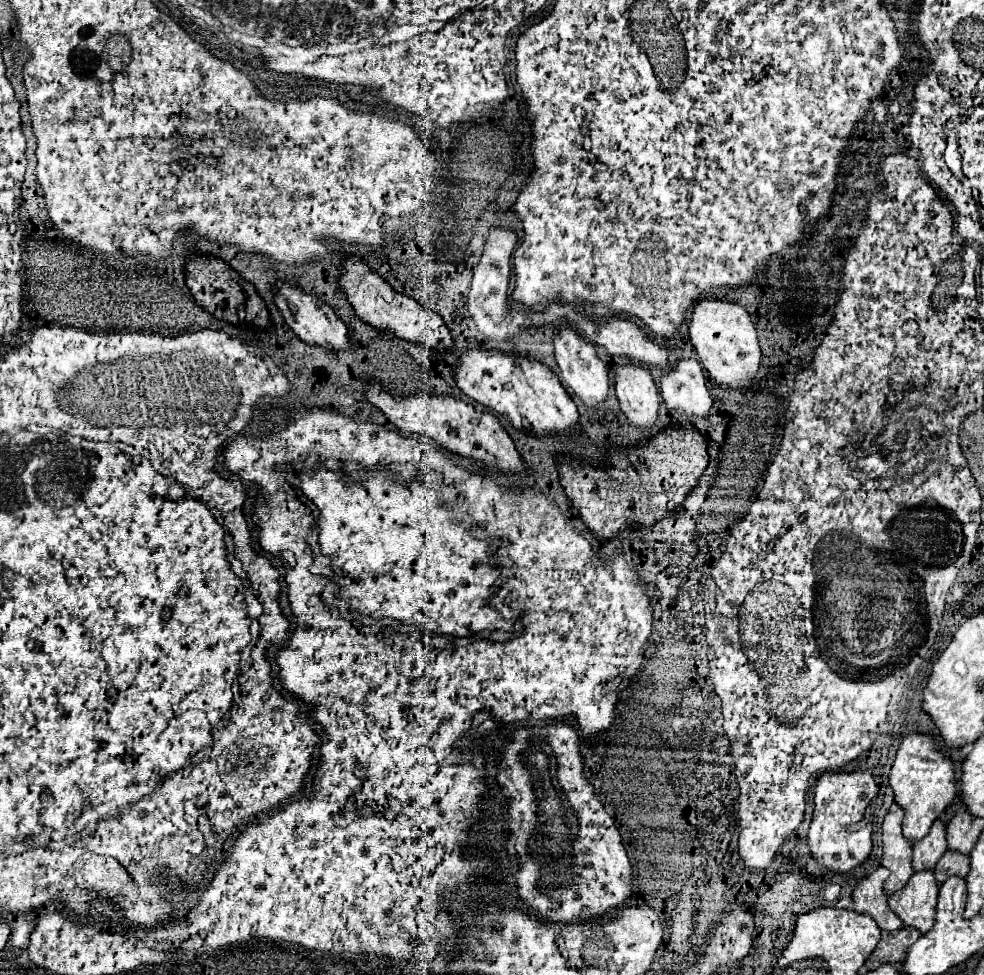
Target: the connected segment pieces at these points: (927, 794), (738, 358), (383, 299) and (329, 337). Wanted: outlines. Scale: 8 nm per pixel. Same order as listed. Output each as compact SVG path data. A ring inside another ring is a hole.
M908 734L898 748L896 762L890 770L890 786L894 790L894 798L900 806L906 808L902 828L908 840L924 838L934 820L940 816L944 808L952 804L958 792L954 760L940 752L936 746L938 738L932 734Z
M704 298L692 314L690 320L690 342L698 352L702 366L708 370L710 378L716 384L724 384L728 388L744 388L754 380L760 370L760 346L756 338L756 328L748 312L726 300Z
M358 258L346 260L346 266L340 276L340 288L346 292L348 302L354 306L356 314L366 324L372 324L374 328L388 328L388 332L396 332L396 336L400 336L402 340L412 340L438 352L454 350L454 338L438 314L422 308L414 298L394 292L378 274L370 272L370 268Z
M278 282L278 290L276 290L276 306L280 308L286 324L294 330L294 334L314 346L320 346L328 352L338 352L338 350L348 350L348 328L346 324L336 316L336 312L322 302L316 296L304 294L296 288L292 288L290 284Z

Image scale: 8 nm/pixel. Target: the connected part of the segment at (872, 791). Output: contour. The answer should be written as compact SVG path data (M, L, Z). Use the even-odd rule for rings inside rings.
M826 772L818 778L814 788L814 812L806 838L808 850L818 864L834 872L848 872L870 856L872 826L864 822L864 814L876 794L878 786L870 772Z

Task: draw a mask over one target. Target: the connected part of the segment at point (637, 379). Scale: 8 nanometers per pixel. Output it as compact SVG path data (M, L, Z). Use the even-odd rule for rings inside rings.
M620 366L616 370L616 396L630 426L640 430L656 428L660 396L648 368Z

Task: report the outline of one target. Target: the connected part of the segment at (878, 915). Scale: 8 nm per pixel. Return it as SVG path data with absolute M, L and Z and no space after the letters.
M880 866L864 882L860 882L852 894L854 910L864 912L876 920L876 924L886 932L896 932L904 924L888 908L888 894L884 892L884 880L888 880L888 868Z

